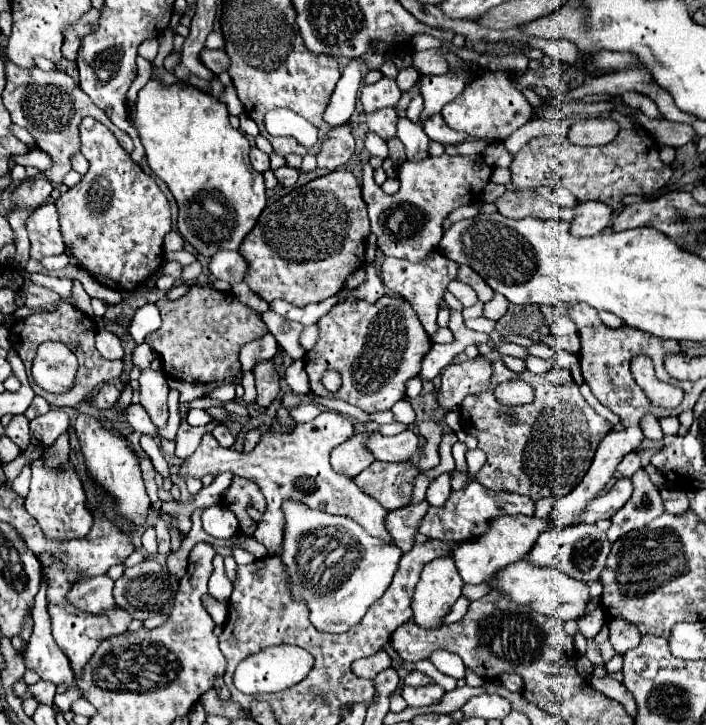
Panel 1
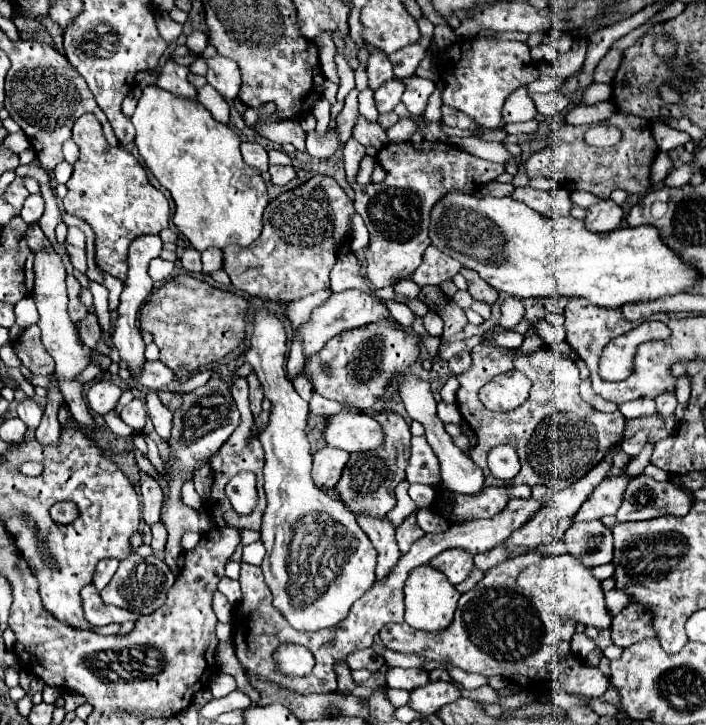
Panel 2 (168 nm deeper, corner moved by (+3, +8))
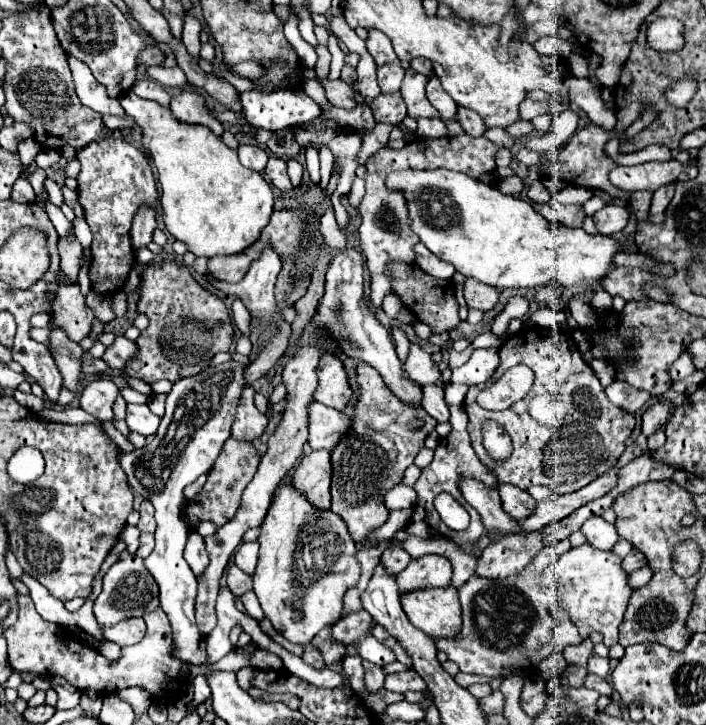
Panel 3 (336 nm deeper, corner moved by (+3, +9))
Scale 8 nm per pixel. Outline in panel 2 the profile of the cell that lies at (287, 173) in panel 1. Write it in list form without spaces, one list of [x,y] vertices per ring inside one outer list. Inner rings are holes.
[[[271,165],[269,173],[271,173],[271,181],[275,185],[285,185],[285,183],[289,183],[295,177],[295,169],[291,165],[287,165],[287,167],[283,167],[283,165]]]

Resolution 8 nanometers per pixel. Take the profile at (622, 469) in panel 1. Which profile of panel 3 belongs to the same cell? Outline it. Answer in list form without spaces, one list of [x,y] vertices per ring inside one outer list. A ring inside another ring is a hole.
[[[659,398],[655,400],[643,414],[643,424],[641,430],[645,436],[651,436],[653,432],[661,430],[667,424],[667,416],[671,414],[671,400]]]

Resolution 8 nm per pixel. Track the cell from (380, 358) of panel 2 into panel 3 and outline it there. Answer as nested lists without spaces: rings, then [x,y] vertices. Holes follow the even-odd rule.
[[[323,354],[317,366],[317,378],[319,384],[313,398],[329,408],[343,410],[349,404],[353,392],[349,390],[347,374],[343,370],[341,360],[335,358],[333,354]]]

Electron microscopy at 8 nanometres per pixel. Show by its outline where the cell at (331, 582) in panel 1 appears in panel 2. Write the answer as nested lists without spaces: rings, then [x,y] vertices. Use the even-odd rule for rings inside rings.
[[[265,309],[253,311],[251,349],[244,353],[253,365],[265,397],[273,403],[269,425],[259,433],[265,449],[267,509],[261,541],[267,555],[261,563],[265,583],[271,587],[273,605],[299,631],[319,631],[339,625],[351,605],[375,583],[377,549],[361,531],[355,515],[341,501],[321,493],[311,479],[311,447],[305,433],[309,403],[303,401],[285,377],[287,333],[283,323]]]

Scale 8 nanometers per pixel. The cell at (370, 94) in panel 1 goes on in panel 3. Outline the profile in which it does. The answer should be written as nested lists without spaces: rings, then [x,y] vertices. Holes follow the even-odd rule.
[[[369,28],[367,30],[369,36],[367,36],[367,50],[373,54],[375,58],[375,64],[381,66],[381,64],[387,64],[389,60],[395,60],[397,54],[393,52],[393,46],[391,46],[391,40],[377,28]]]

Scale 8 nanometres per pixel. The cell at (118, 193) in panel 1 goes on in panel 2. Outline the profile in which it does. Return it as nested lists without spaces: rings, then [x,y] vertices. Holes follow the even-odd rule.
[[[85,113],[83,117],[79,117],[73,125],[73,141],[79,145],[81,155],[75,163],[73,175],[67,181],[67,189],[69,193],[63,199],[63,207],[65,213],[75,215],[79,219],[83,219],[95,233],[95,261],[97,267],[121,281],[125,281],[127,277],[127,253],[129,253],[129,245],[141,237],[141,235],[157,235],[161,229],[167,227],[169,223],[169,201],[165,199],[165,195],[155,189],[149,179],[145,169],[141,167],[141,163],[123,147],[111,147],[103,135],[101,123],[93,113]]]

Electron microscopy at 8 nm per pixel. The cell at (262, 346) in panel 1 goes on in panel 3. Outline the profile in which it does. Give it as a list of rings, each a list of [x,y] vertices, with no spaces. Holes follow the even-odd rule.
[[[117,336],[117,338],[115,338],[115,344],[109,346],[101,358],[107,362],[109,368],[113,368],[113,370],[125,370],[125,364],[127,364],[135,354],[137,354],[135,342],[127,340],[125,336]]]

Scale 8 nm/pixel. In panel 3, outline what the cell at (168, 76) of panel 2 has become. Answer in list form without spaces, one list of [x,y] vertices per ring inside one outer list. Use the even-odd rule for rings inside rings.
[[[191,84],[181,88],[181,92],[171,100],[171,112],[179,122],[207,126],[215,136],[223,134],[223,124],[209,114],[205,98],[199,92],[195,92]]]

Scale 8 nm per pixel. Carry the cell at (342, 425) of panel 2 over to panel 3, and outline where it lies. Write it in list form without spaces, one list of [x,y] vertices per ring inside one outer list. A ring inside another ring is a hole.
[[[319,402],[309,404],[309,446],[313,450],[329,450],[341,436],[345,434],[345,428],[349,428],[349,420],[343,412],[325,408]]]

